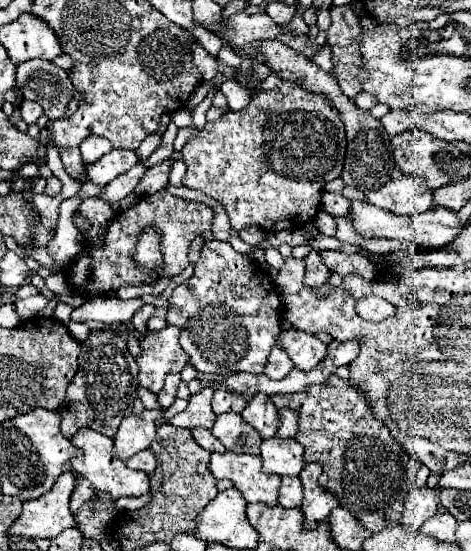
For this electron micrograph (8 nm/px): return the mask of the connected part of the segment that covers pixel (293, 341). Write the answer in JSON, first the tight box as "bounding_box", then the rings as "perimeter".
{"bounding_box":[277,328,327,372],"perimeter":[[[299,328],[281,332],[277,340],[285,348],[285,352],[291,356],[295,366],[305,372],[315,368],[327,356],[327,346],[317,336]]]}

